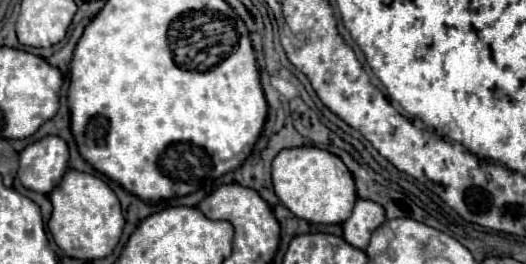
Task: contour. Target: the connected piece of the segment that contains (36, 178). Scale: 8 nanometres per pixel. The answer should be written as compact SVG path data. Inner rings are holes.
M44 136L20 152L18 178L24 188L50 194L68 168L68 146L60 136Z

